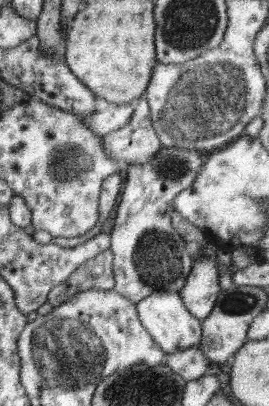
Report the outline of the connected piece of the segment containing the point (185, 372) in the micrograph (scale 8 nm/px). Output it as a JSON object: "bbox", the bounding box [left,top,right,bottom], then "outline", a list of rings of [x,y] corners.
{"bbox":[165,346,209,383],"outline":[[[200,346],[167,354],[165,362],[187,383],[200,379],[209,370],[209,358],[204,355]]]}

